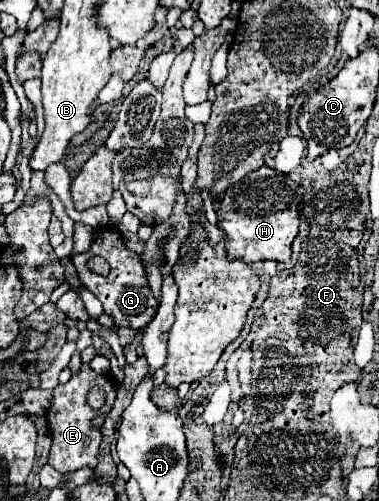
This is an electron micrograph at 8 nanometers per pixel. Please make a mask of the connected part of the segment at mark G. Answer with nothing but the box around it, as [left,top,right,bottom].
[72,228,158,330]

